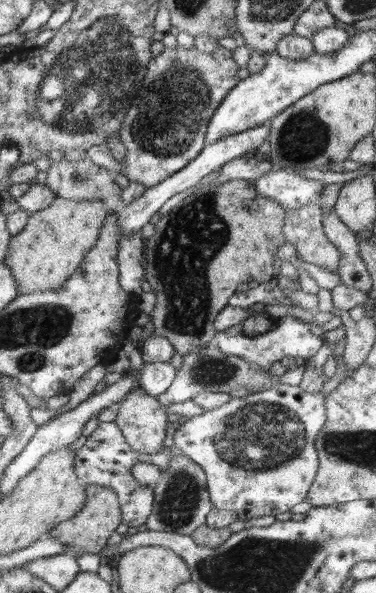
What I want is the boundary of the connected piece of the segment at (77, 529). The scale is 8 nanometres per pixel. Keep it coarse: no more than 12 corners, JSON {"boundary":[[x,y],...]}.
{"boundary":[[86,485],[87,501],[48,537],[97,554],[122,523],[112,488]]}

